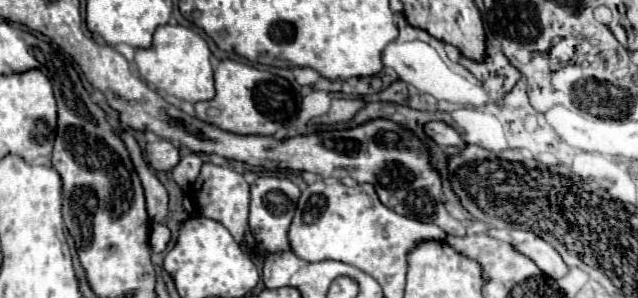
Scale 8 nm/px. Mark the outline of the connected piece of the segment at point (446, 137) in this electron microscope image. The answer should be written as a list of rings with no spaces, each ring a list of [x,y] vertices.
[[[429,122],[429,124],[425,124],[425,132],[429,138],[433,138],[441,146],[447,146],[447,148],[467,146],[467,142],[461,138],[461,134],[445,122]]]

